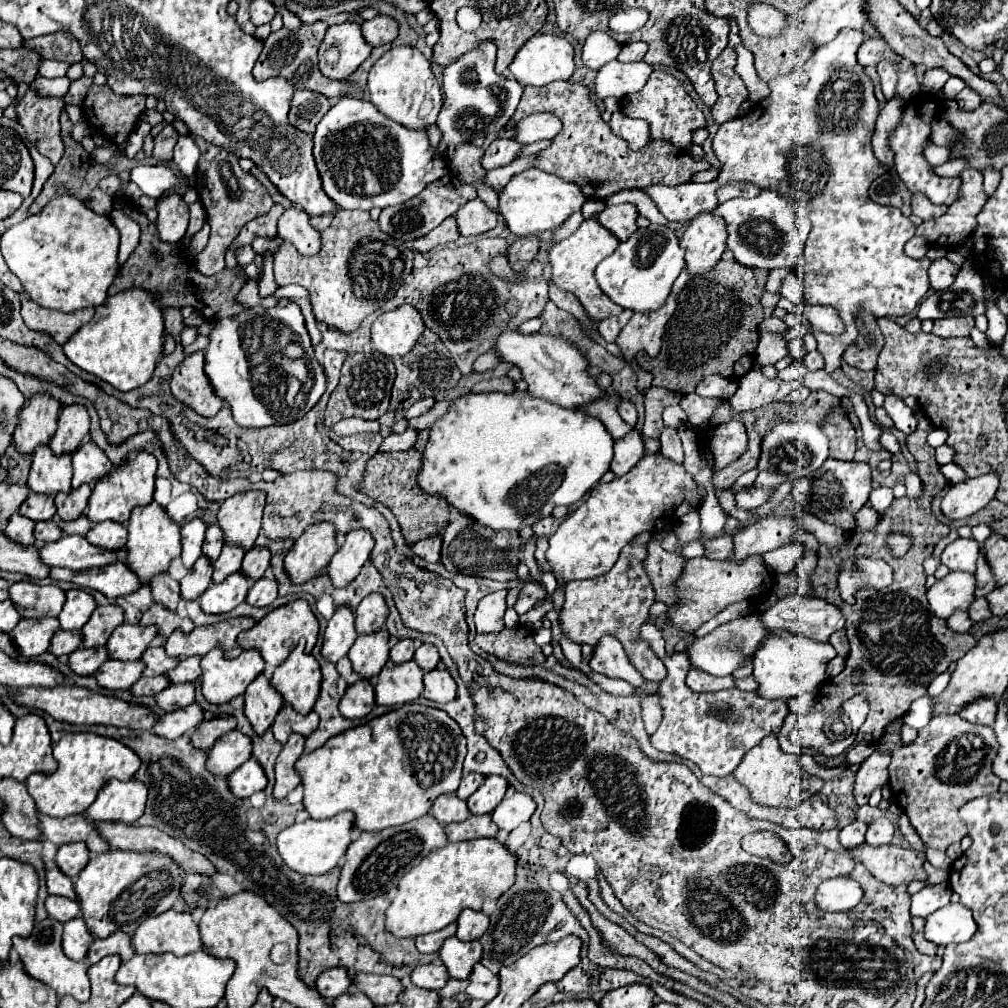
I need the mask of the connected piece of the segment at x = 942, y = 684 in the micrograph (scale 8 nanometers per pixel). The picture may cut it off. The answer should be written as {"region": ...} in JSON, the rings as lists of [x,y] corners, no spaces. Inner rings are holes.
{"region":[[[947,670],[947,672],[939,674],[939,676],[929,684],[929,696],[939,696],[939,694],[947,688],[949,678],[951,678],[951,670]]]}

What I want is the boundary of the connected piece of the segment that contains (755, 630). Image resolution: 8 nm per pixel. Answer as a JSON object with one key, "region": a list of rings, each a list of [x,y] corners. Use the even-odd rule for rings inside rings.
{"region":[[[741,616],[735,618],[727,624],[717,626],[713,632],[709,632],[703,638],[697,638],[689,648],[687,654],[691,658],[691,664],[699,670],[705,670],[713,676],[727,676],[731,674],[735,668],[739,668],[743,664],[743,658],[753,656],[753,650],[757,650],[761,638],[767,634],[767,628],[761,624],[759,616]]]}

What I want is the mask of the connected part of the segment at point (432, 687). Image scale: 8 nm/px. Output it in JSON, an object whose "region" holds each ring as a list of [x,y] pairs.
{"region":[[[437,666],[435,670],[425,674],[425,690],[423,696],[435,702],[449,702],[457,694],[457,684],[451,672],[445,666]]]}

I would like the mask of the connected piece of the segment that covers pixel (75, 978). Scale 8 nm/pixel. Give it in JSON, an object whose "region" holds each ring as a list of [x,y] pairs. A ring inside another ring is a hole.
{"region":[[[45,918],[35,924],[33,932],[29,938],[15,936],[13,938],[13,948],[19,952],[21,962],[25,966],[25,972],[29,972],[33,978],[45,982],[51,986],[59,998],[63,996],[73,996],[79,1002],[89,1000],[89,976],[87,976],[87,966],[83,962],[75,962],[65,956],[63,946],[61,946],[61,936],[63,936],[63,922],[57,922],[53,918]]]}

